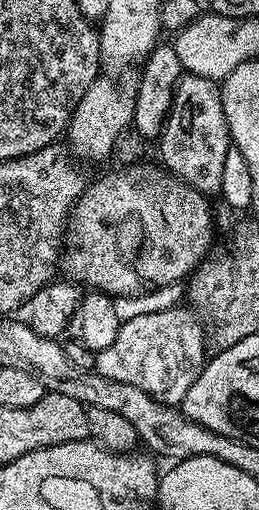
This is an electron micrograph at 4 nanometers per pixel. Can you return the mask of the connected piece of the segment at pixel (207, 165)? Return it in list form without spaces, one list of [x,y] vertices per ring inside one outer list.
[[[188,73],[182,74],[181,80],[177,83],[177,92],[165,128],[159,136],[160,143],[161,159],[165,162],[164,170],[168,174],[189,187],[194,187],[200,195],[220,196],[223,164],[231,140],[227,117],[223,113],[221,89],[214,80]]]

